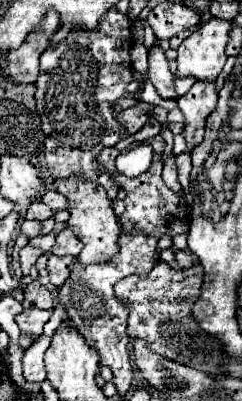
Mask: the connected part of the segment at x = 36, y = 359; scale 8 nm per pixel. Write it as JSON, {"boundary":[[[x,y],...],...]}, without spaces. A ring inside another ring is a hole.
{"boundary":[[[39,336],[37,342],[25,350],[23,356],[23,376],[27,382],[43,382],[45,380],[45,364],[43,356],[51,344],[51,338]]]}

